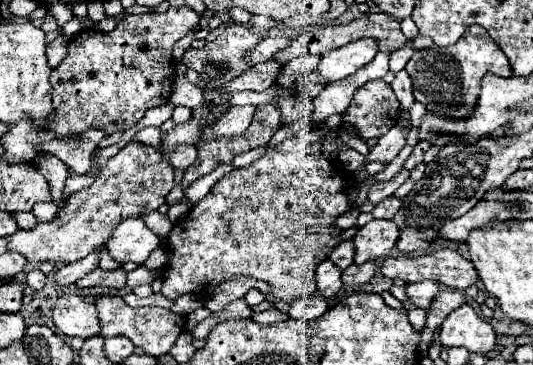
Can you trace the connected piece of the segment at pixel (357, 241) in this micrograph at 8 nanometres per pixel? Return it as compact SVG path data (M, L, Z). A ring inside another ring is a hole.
M372 219L364 227L358 229L358 233L352 237L356 257L354 263L366 263L376 261L382 257L388 257L390 249L394 247L400 231L390 219Z

